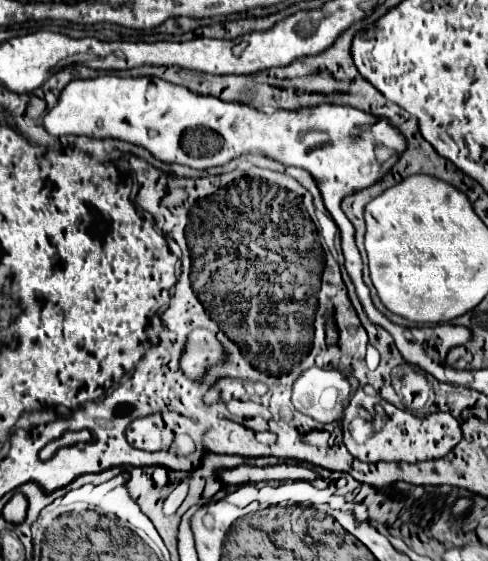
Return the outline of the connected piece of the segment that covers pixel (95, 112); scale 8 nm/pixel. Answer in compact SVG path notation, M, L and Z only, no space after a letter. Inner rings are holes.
M99 76L95 80L69 82L61 92L59 102L45 116L45 130L53 136L83 134L89 138L119 138L147 148L161 162L179 162L199 170L223 166L243 154L265 154L287 166L305 168L319 182L323 202L339 228L345 268L351 276L351 282L355 284L357 296L369 320L393 336L395 346L409 364L423 368L439 382L465 386L465 370L449 368L445 356L441 356L441 326L415 328L413 338L413 332L409 334L407 328L393 324L375 308L369 288L363 282L363 264L355 246L355 228L341 210L345 196L383 180L383 176L391 172L395 162L407 150L405 136L387 118L337 104L319 104L299 110L275 110L273 114L265 114L243 102L225 102L215 96L195 94L185 86L165 80L153 82L145 76ZM379 148L387 148L387 160L379 160Z

